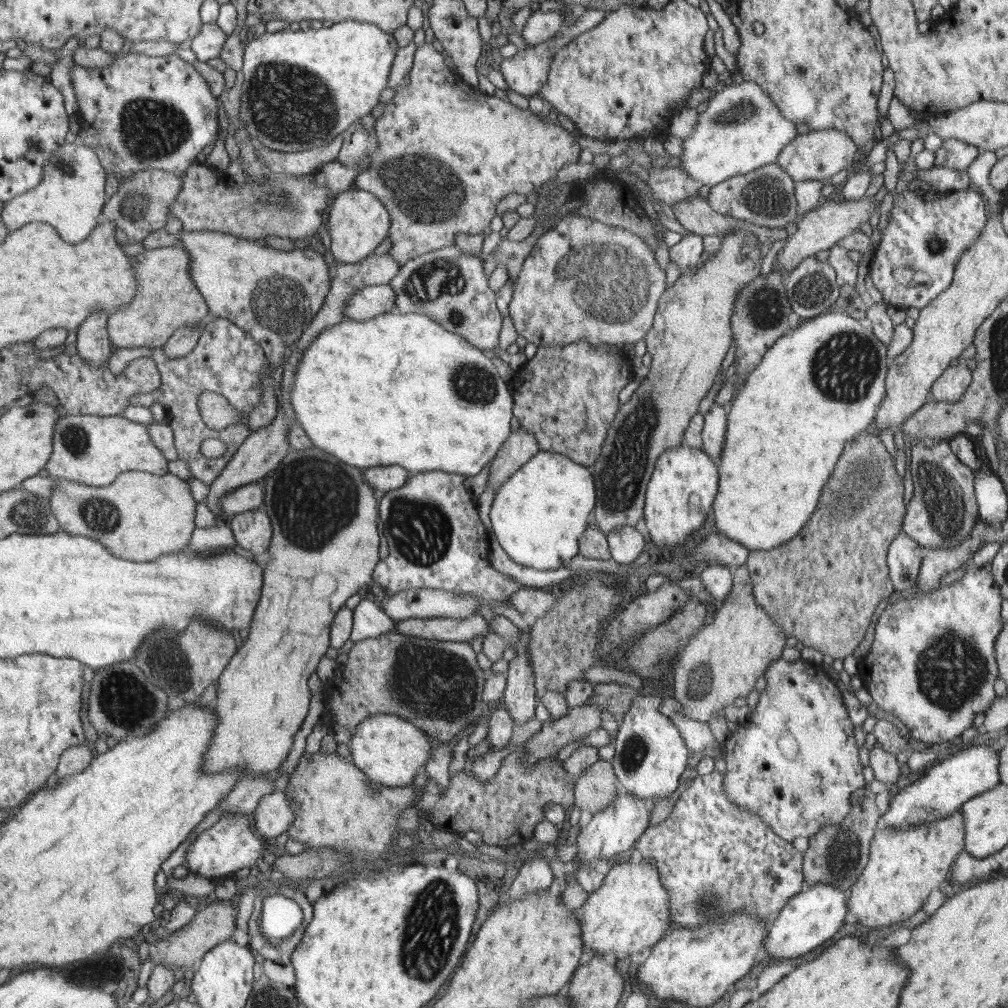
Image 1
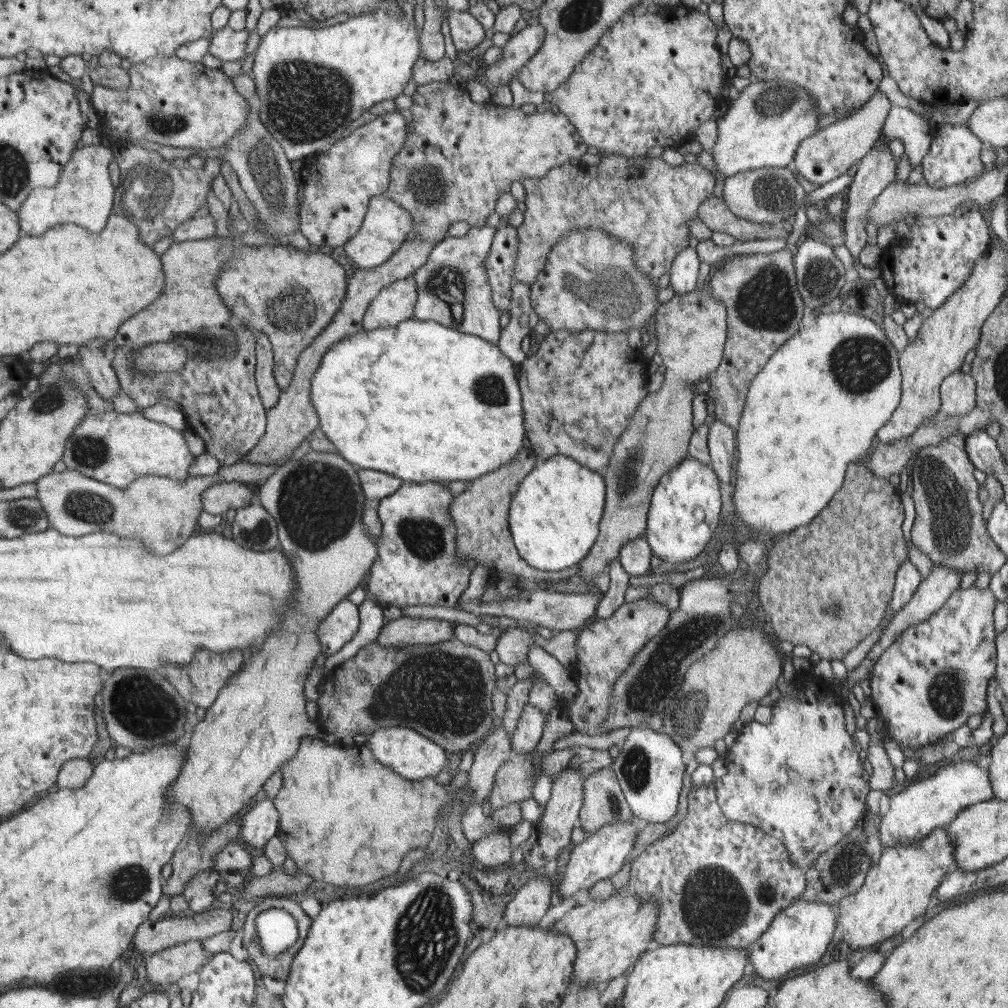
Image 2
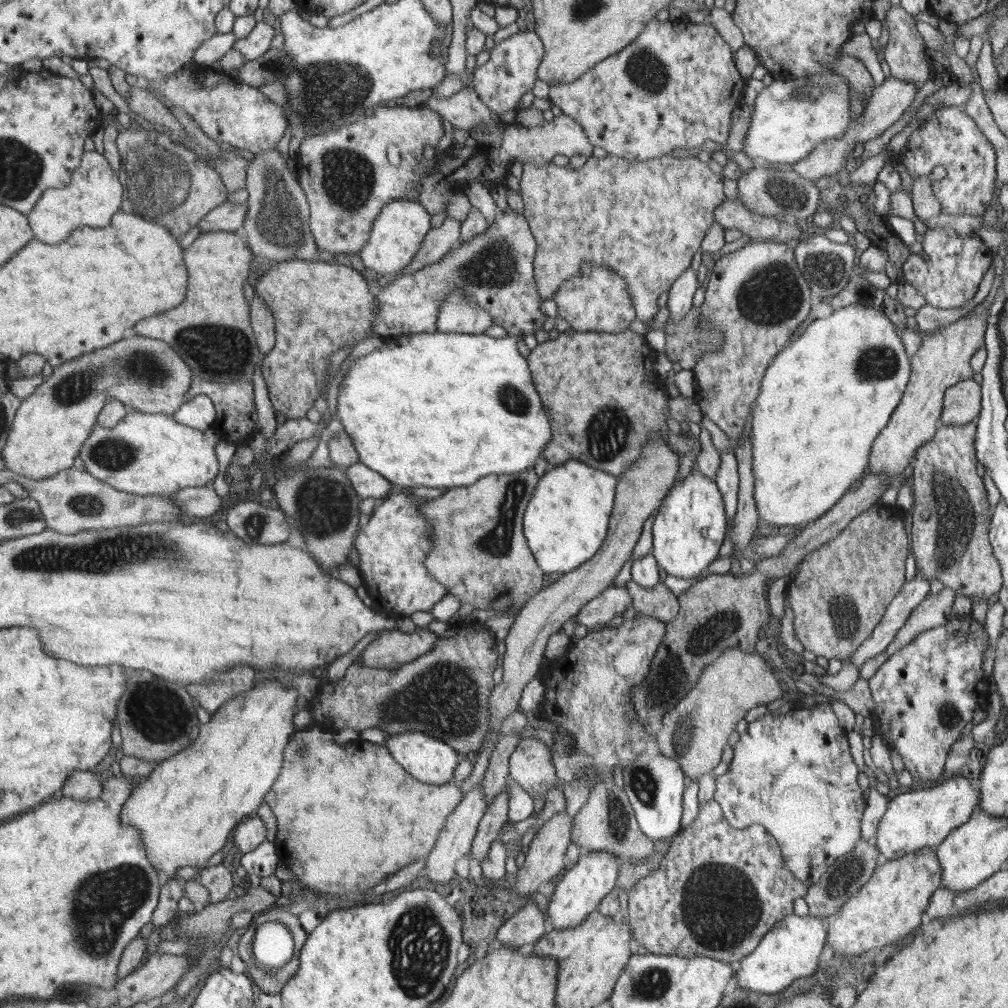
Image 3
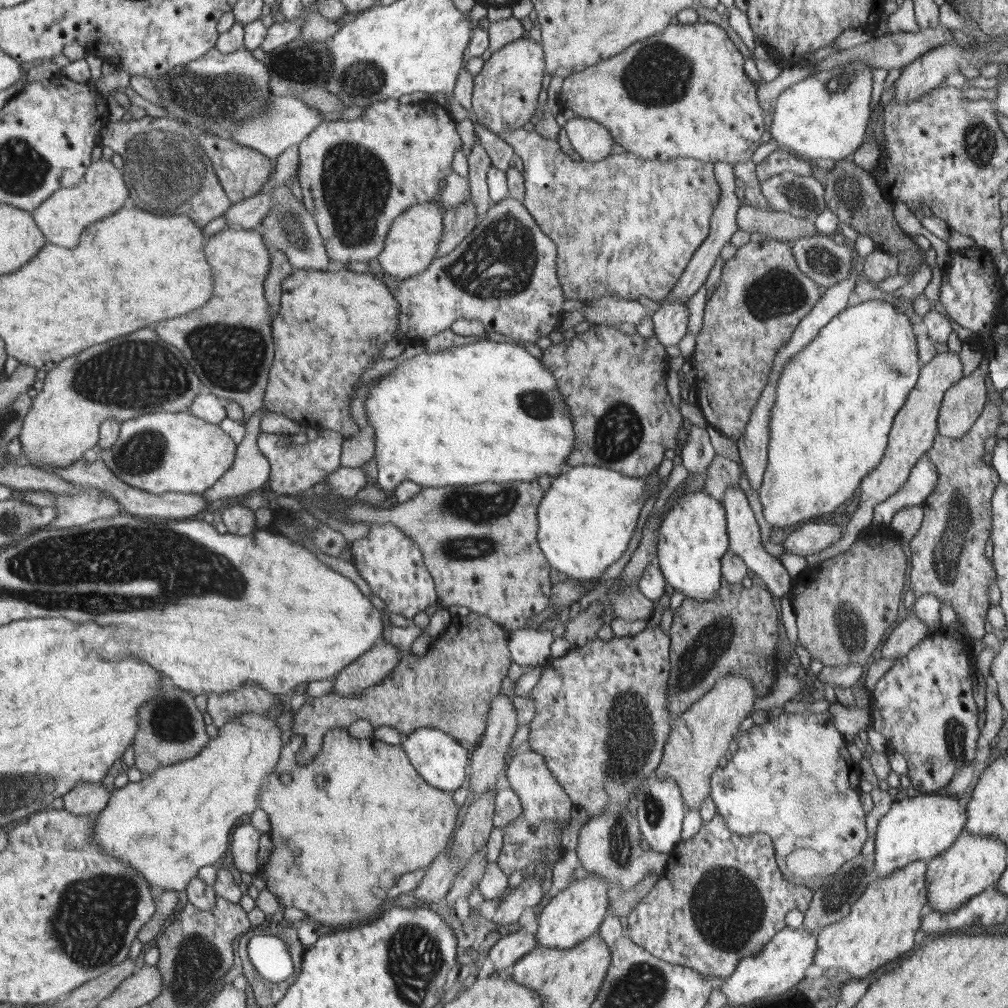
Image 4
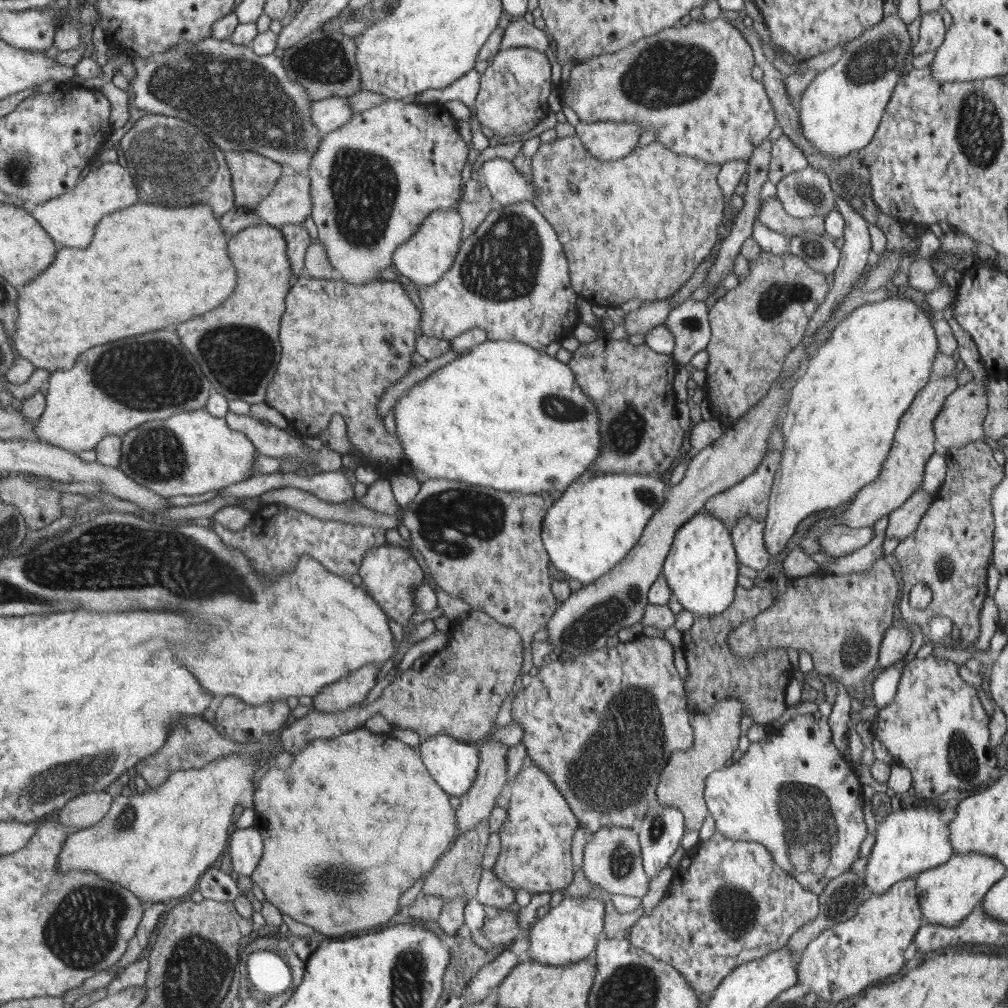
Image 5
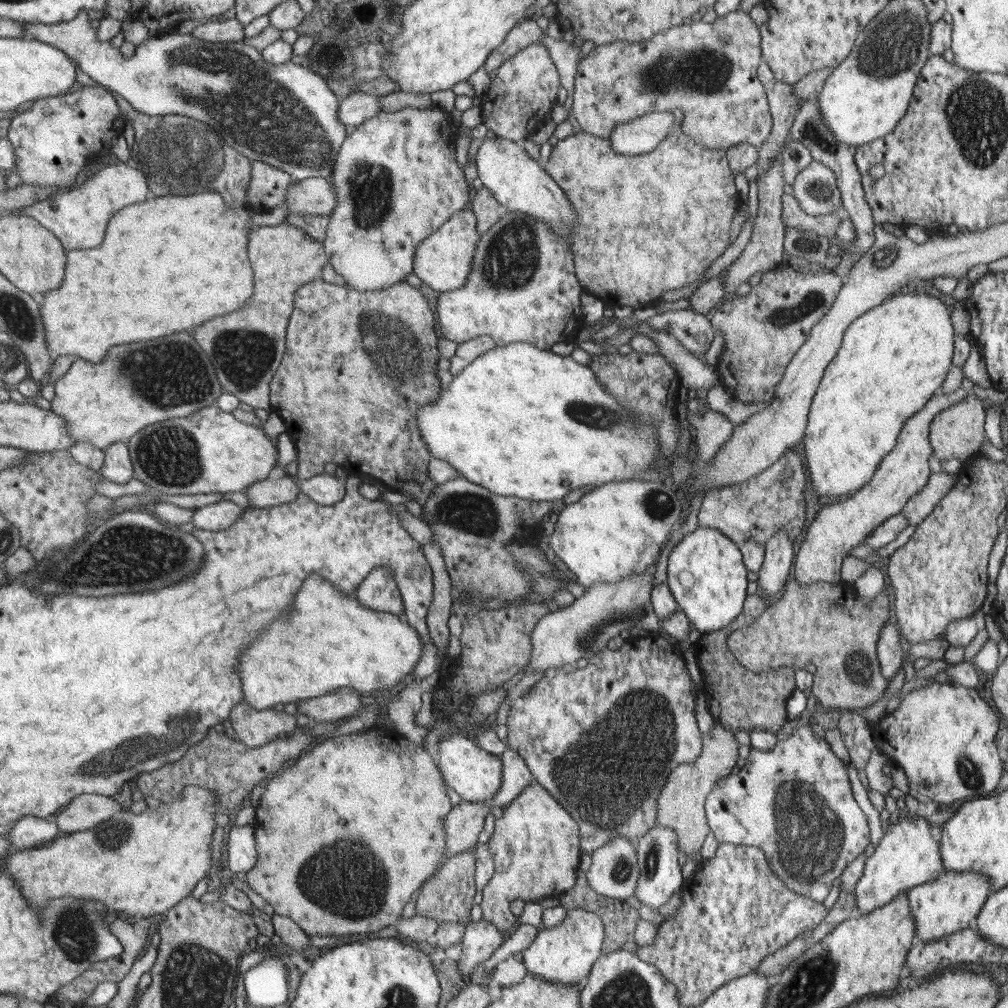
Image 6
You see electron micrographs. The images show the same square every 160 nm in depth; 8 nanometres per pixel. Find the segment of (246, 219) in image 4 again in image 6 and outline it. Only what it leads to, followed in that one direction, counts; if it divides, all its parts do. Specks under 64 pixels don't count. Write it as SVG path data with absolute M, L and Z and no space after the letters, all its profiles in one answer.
M310 178L290 183L285 198L285 204L289 205L289 216L298 213L302 215L331 214L338 204L337 192L324 178Z

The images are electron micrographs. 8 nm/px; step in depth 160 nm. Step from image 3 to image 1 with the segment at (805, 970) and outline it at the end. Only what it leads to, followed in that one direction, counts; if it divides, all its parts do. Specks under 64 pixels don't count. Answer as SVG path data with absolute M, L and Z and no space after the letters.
M831 884L810 886L806 892L795 894L776 914L768 926L763 946L772 960L798 958L813 952L830 940L843 925L848 914L847 894Z

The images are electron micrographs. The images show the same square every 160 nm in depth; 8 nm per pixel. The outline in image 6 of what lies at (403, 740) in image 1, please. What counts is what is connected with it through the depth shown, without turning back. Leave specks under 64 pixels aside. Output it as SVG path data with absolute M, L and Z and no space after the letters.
M457 733L448 740L440 741L438 764L442 776L445 776L447 786L458 799L464 801L490 801L502 784L503 762L500 762L500 758L496 758L494 753L490 754L486 749L482 750L481 746L476 746L474 738L470 735Z

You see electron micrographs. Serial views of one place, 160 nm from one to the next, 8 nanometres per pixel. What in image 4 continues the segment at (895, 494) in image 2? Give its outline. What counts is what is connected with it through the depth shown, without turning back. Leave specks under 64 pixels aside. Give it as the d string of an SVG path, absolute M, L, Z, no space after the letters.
M870 524L868 527L866 535L846 552L827 559L820 567L806 568L792 578L788 598L797 619L798 637L806 652L810 653L810 660L818 660L824 665L864 665L898 617L898 604L902 600L908 568L900 543L902 539L891 530L890 525Z

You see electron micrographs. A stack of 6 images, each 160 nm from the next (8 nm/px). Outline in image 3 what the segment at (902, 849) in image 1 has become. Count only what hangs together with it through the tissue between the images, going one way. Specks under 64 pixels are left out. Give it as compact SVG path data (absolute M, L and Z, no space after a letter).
M925 846L896 860L881 861L870 880L840 910L826 918L826 941L834 954L852 958L888 944L902 944L914 928L922 925L922 914L934 891L941 886L941 879L934 847Z

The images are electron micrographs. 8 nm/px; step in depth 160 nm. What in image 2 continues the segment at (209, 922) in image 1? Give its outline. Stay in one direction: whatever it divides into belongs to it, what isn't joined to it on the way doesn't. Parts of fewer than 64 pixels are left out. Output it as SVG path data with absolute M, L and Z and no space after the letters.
M188 940L168 946L160 952L147 956L147 980L156 986L168 987L184 974L196 972L204 962L204 947L201 940Z

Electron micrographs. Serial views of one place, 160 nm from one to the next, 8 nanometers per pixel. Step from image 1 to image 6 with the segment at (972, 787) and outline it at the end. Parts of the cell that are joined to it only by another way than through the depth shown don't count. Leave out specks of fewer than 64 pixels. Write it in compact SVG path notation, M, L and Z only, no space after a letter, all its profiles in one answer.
M916 814L899 819L885 831L874 853L866 859L862 878L854 889L856 906L862 914L882 908L910 888L936 879L943 871L940 845L930 833L930 823Z

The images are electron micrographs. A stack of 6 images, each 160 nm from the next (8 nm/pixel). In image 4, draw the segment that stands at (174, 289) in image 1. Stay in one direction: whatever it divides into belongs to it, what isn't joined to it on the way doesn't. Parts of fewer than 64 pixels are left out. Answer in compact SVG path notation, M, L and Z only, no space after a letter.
M242 228L222 229L210 238L204 251L215 276L213 296L196 312L190 312L184 318L166 320L166 324L158 324L158 328L162 328L162 334L159 335L181 349L186 360L193 365L194 372L201 378L202 384L210 388L212 394L223 401L234 400L240 404L245 414L241 423L246 426L247 420L257 410L264 408L265 390L269 383L268 372L271 371L272 360L274 360L272 330L268 324L271 308L265 292L265 283L271 270L272 252L266 248L260 229Z

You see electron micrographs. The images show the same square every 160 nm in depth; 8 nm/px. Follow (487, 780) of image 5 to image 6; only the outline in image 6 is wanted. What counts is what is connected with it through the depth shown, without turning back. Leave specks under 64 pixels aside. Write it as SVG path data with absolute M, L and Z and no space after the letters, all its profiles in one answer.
M457 799L453 811L445 816L447 859L476 847L490 809L488 800L470 802Z

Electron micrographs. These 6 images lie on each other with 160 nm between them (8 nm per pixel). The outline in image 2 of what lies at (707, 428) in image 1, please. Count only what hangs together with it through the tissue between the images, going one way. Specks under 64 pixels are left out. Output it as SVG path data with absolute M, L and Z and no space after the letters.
M715 419L709 428L707 445L711 456L711 469L719 477L719 482L728 484L734 464L734 429Z

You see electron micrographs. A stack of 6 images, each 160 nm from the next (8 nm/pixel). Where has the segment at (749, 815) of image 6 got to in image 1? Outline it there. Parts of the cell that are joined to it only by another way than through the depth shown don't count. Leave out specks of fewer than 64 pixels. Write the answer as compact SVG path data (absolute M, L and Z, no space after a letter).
M779 658L769 664L765 676L767 685L760 693L758 704L755 705L754 715L747 719L739 718L741 729L737 733L731 733L725 743L722 744L722 757L726 760L727 771L723 775L723 787L727 798L734 804L739 804L747 810L753 811L759 816L764 824L767 824L774 834L777 834L782 840L792 843L798 836L810 839L821 831L827 824L840 825L841 822L850 814L851 796L855 790L867 787L862 775L862 763L858 757L858 746L854 740L854 729L850 720L846 705L843 701L843 693L838 689L836 683L830 678L825 668L820 665L811 664L806 660L788 662Z

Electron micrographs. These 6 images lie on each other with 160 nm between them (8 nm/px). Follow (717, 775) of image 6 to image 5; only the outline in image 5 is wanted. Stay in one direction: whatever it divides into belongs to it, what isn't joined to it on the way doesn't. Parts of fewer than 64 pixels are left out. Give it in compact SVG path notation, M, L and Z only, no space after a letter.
M731 696L719 700L702 716L690 718L690 726L694 731L694 744L690 750L673 752L667 765L659 776L657 786L657 802L662 806L675 806L683 815L685 830L700 830L704 819L709 815L704 798L707 776L722 769L732 754L738 749L740 723L743 716L743 704L739 698Z

